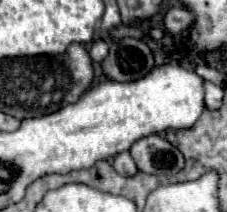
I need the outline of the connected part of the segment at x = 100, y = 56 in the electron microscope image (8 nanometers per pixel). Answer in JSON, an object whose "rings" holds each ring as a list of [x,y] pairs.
{"rings":[[[94,40],[92,42],[92,48],[90,48],[90,58],[94,62],[102,62],[108,54],[108,44],[104,40]]]}

